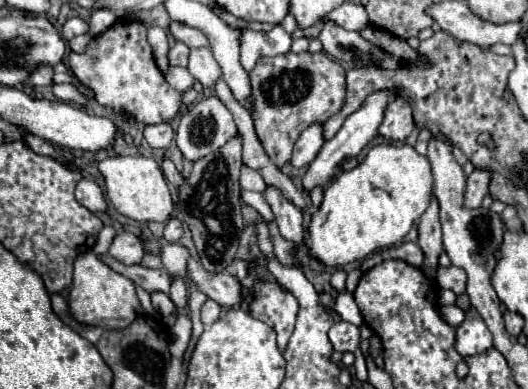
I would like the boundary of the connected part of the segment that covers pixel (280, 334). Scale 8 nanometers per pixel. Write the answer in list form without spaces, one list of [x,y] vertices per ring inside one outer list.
[[[259,281],[249,293],[251,315],[275,329],[279,351],[285,351],[295,327],[295,315],[299,309],[297,299],[289,291],[283,291],[275,281]]]

